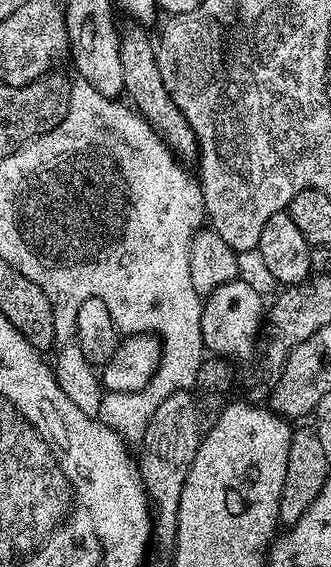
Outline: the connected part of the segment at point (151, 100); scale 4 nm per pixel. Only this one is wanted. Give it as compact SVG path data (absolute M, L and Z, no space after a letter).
M128 19L119 26L120 54L122 55L122 75L124 76L124 93L137 113L142 114L156 128L156 134L165 145L176 154L181 162L189 163L197 160L200 148L196 142L190 123L186 123L186 115L178 111L172 95L166 91L166 83L162 83L162 71L158 71L156 50L153 42L143 33L137 22Z

